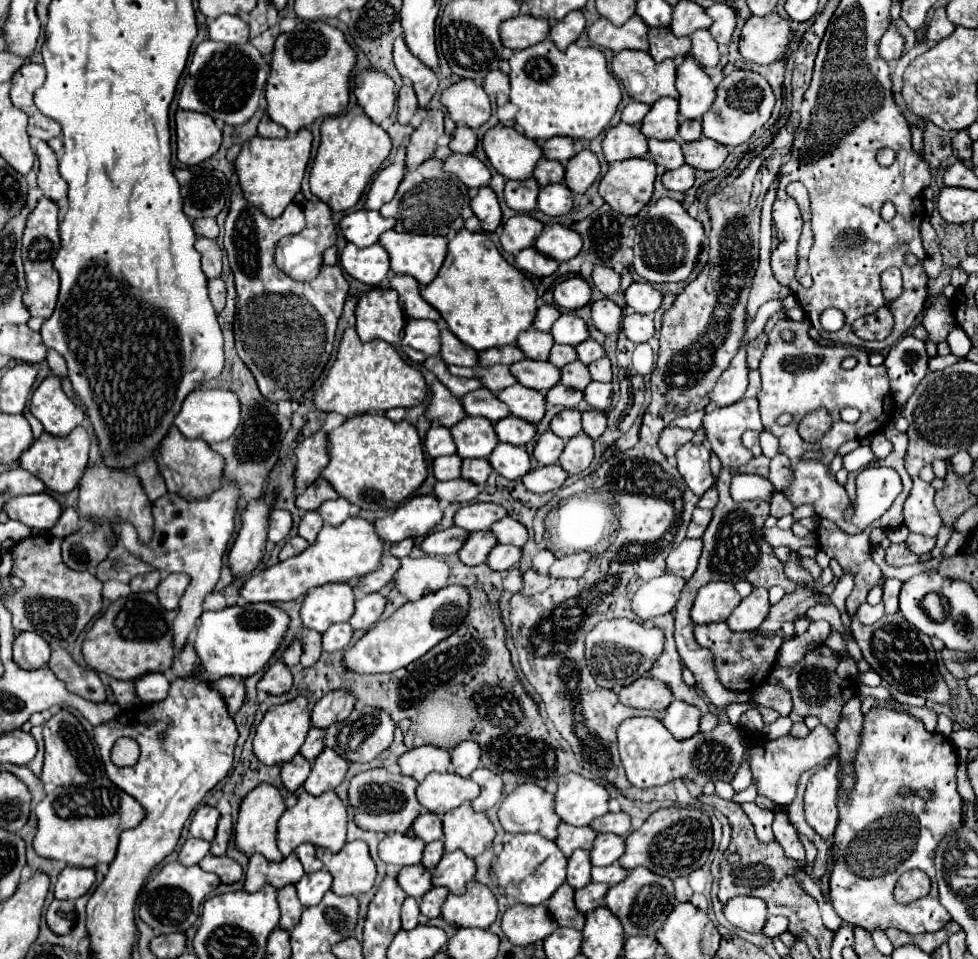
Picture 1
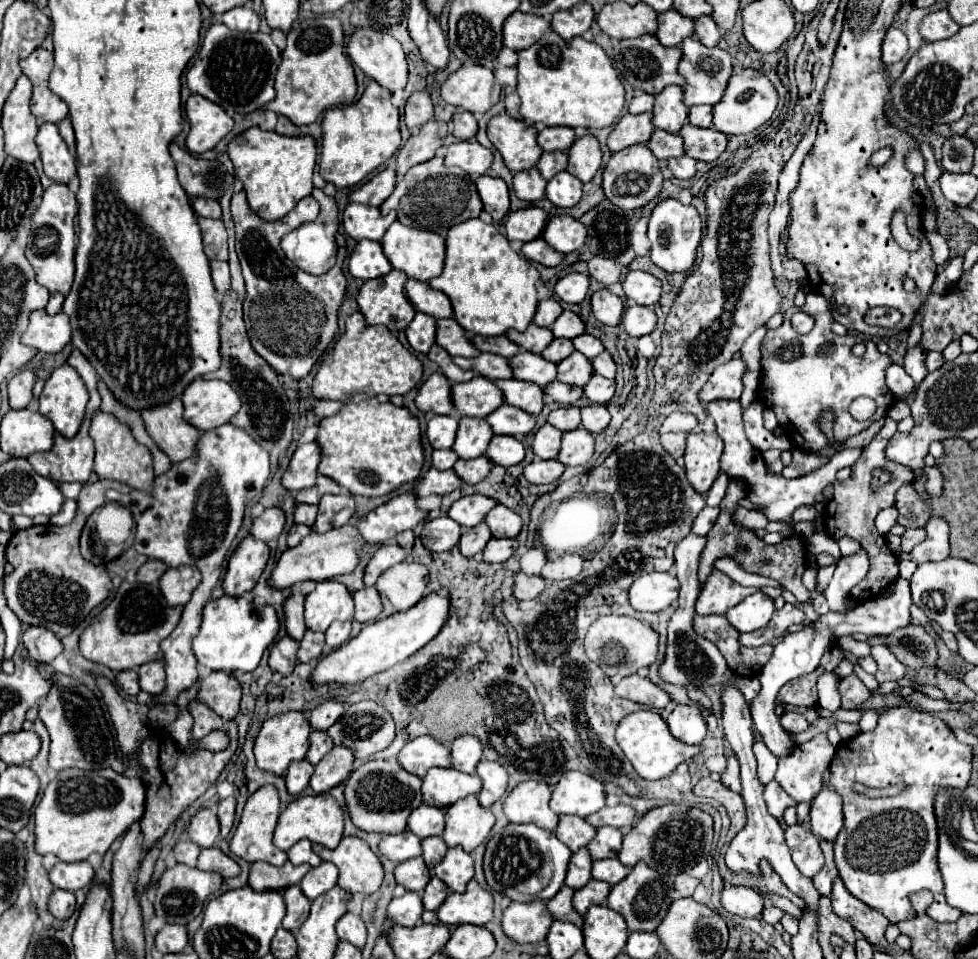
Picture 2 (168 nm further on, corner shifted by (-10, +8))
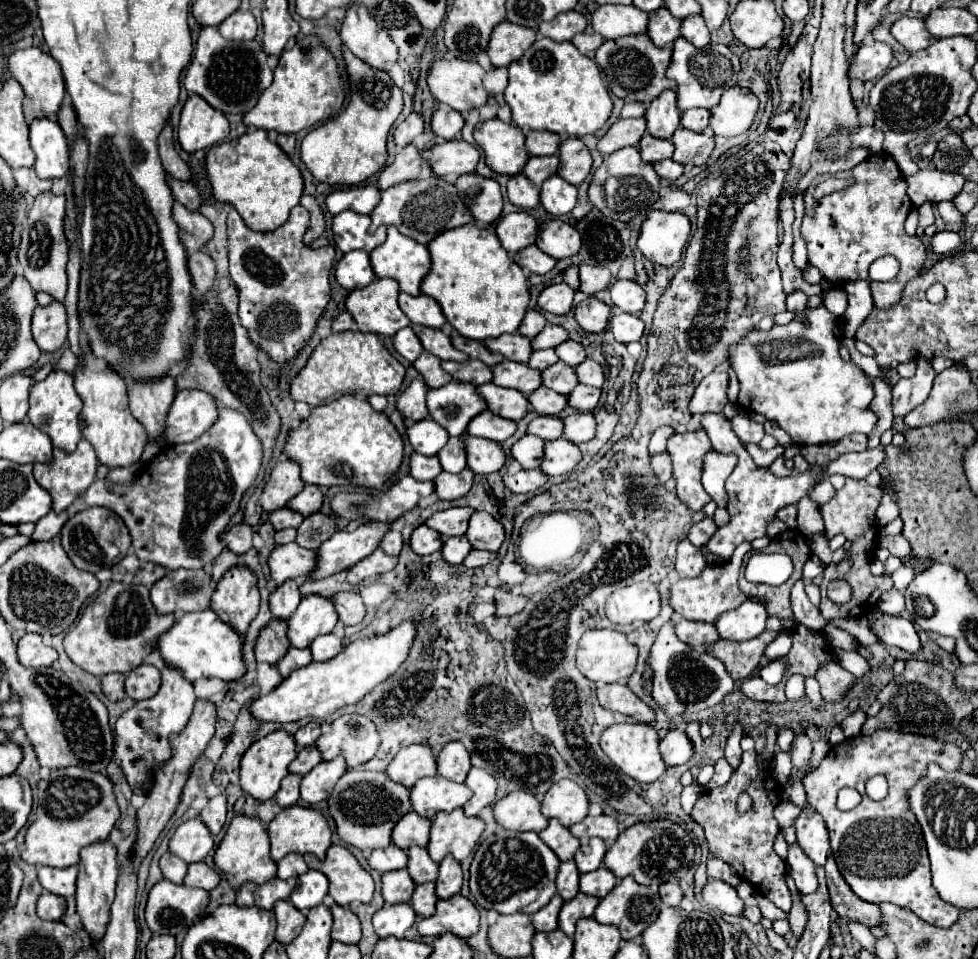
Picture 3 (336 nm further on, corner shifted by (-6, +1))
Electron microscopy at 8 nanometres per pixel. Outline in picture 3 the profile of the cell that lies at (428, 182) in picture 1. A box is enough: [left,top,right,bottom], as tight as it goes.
[370,176,474,244]

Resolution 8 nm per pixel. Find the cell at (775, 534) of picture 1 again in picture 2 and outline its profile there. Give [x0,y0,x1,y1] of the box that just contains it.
[734,507,770,529]

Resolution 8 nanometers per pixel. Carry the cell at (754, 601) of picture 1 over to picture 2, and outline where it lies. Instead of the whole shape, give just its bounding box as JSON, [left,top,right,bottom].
[726,591,774,633]

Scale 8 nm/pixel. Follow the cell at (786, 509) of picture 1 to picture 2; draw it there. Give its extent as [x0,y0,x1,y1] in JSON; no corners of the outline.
[706,401,864,521]

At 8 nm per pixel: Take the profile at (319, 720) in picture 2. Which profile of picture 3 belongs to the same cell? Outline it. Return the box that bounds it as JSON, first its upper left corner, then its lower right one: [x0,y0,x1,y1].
[294,722,320,748]

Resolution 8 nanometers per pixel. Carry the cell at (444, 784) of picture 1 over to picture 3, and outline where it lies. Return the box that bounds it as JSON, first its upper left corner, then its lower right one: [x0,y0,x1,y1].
[410,776,470,818]

